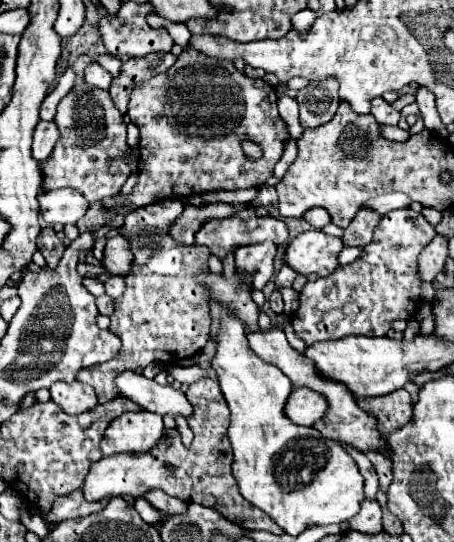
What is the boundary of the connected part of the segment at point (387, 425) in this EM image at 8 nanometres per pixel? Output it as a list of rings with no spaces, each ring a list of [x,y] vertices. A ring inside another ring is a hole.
[[[406,389],[392,391],[390,395],[380,395],[374,399],[358,399],[358,405],[376,415],[378,431],[382,437],[404,427],[412,419],[412,403]]]

